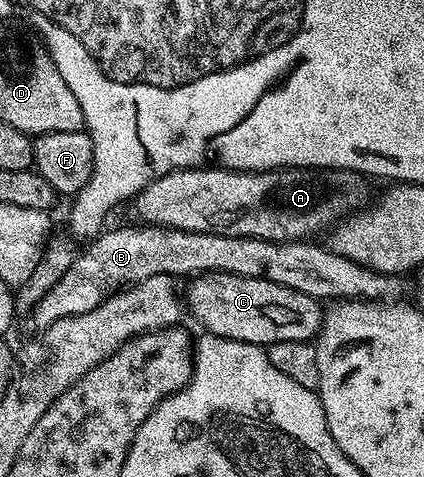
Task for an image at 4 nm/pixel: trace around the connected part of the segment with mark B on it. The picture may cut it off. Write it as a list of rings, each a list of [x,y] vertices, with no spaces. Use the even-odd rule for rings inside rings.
[[[134,225],[123,226],[120,230],[108,229],[88,245],[91,247],[84,254],[76,253],[57,284],[45,292],[30,311],[32,324],[46,328],[57,324],[57,320],[62,318],[93,312],[93,308],[128,284],[158,274],[249,276],[305,292],[305,296],[320,300],[383,300],[388,297],[389,278],[386,275],[333,253],[326,245],[315,246],[319,244],[311,240],[270,242],[241,236],[170,230],[164,226]]]

